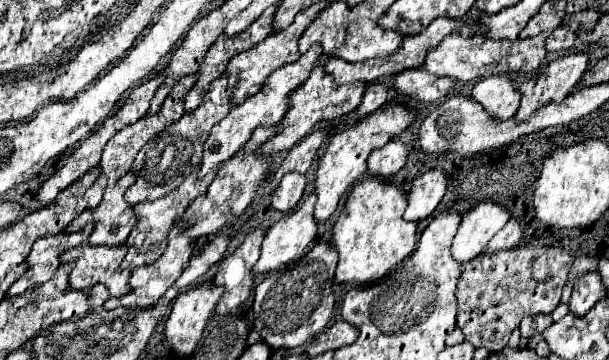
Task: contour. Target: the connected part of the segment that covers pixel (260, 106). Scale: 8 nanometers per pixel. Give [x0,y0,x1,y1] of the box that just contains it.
[199,44,323,178]

